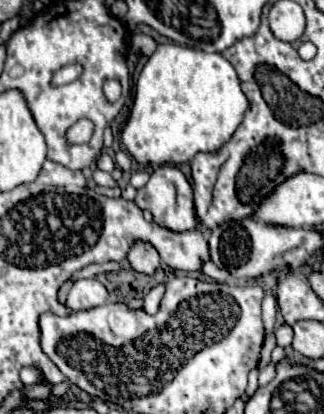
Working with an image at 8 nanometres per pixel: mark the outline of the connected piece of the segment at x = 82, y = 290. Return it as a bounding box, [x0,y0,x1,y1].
[66,279,108,311]

